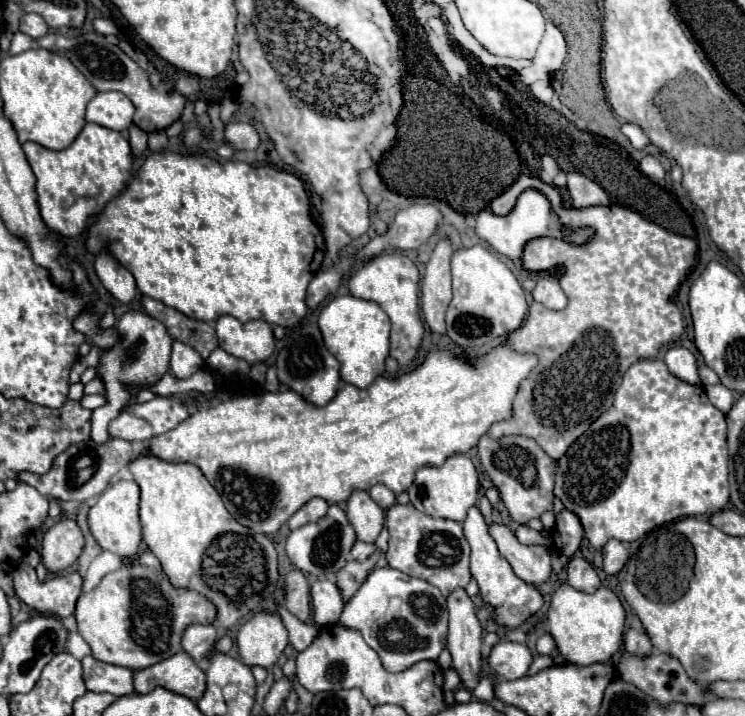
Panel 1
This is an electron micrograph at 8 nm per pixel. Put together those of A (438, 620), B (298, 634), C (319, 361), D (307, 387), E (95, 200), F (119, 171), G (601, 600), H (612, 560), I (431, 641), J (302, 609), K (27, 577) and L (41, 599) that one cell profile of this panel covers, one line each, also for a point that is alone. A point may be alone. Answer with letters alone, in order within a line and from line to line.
A I
B
C D
E F
G
H
J
K L

